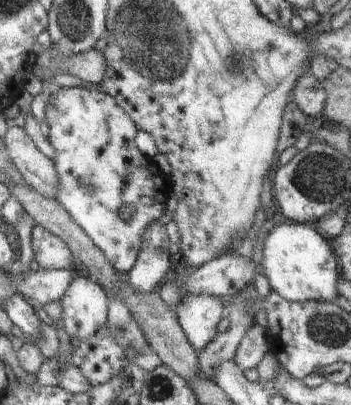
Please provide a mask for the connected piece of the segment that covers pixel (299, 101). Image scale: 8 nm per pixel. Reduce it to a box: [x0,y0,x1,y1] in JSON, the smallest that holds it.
[292,72,327,117]

